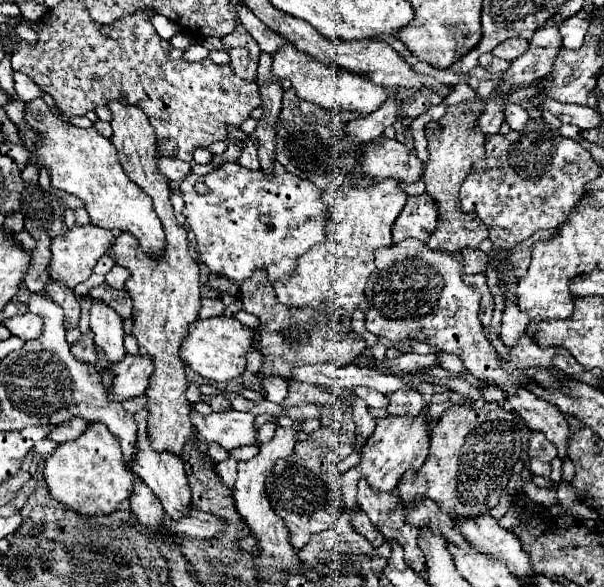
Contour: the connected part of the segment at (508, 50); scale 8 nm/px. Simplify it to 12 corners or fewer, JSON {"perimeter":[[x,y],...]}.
{"perimeter":[[508,39],[494,47],[492,55],[514,61],[524,55],[526,39]]}

